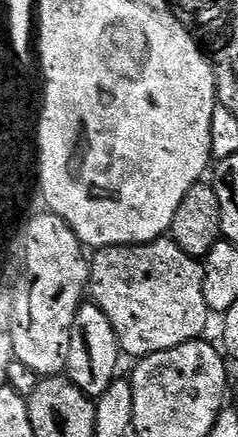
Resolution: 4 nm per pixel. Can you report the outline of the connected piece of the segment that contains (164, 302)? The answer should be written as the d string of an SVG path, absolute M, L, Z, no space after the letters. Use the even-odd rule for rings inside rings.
M170 237L153 242L141 242L126 246L105 246L94 251L90 259L89 298L109 316L113 332L117 332L120 351L132 354L132 359L147 358L169 348L177 348L186 342L195 342L207 326L207 301L203 283L203 262L184 252Z

